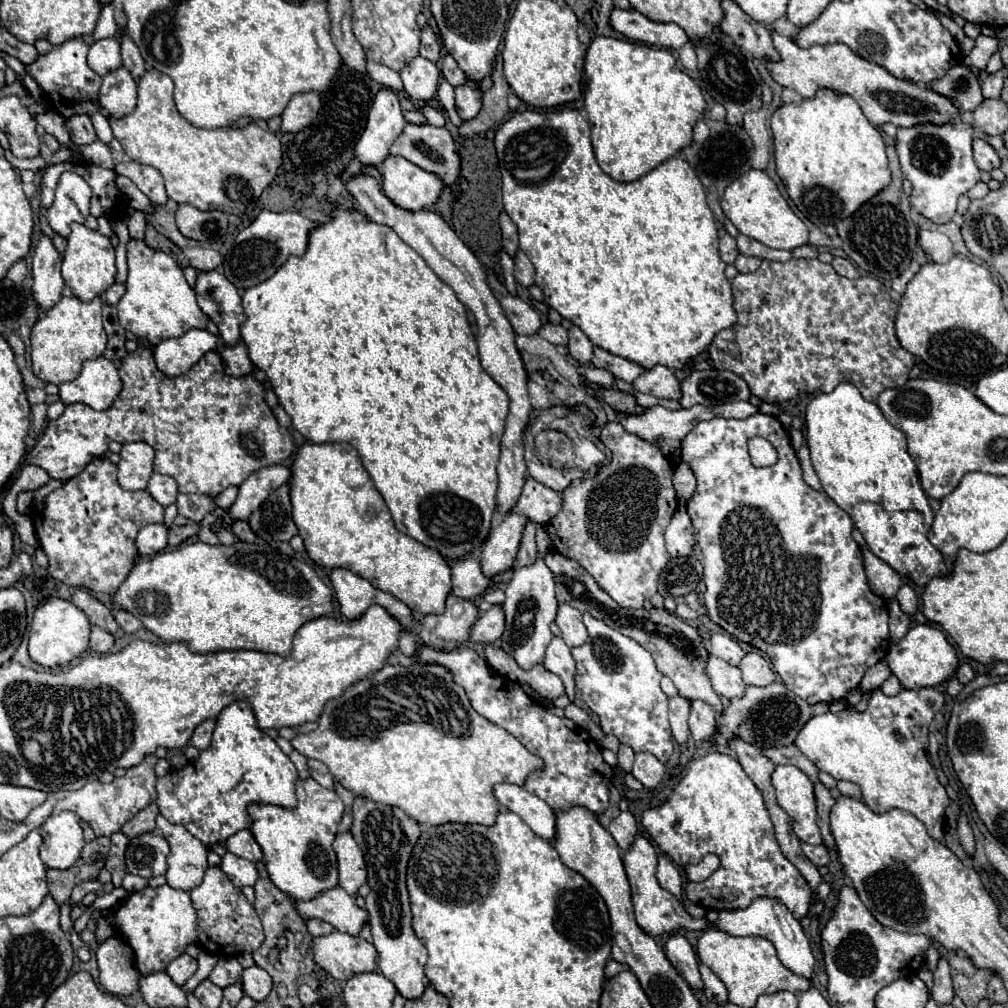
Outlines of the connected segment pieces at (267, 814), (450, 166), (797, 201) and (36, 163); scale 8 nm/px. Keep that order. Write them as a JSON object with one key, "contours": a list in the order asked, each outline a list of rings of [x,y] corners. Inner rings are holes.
{"contours":[[[[298,779],[296,795],[296,809],[252,805],[248,809],[254,819],[250,831],[264,851],[264,861],[272,883],[296,901],[310,901],[338,885],[338,861],[332,841],[344,813],[344,803],[332,789],[324,789],[312,779]]],[[[408,123],[404,131],[398,135],[398,139],[390,147],[392,155],[400,155],[406,161],[418,165],[424,171],[430,171],[440,177],[444,187],[452,187],[454,181],[460,177],[460,157],[454,145],[454,139],[448,129],[438,129],[432,125],[412,125]]],[[[818,91],[814,99],[802,99],[802,103],[798,103],[798,105],[794,105],[794,103],[784,103],[782,107],[778,107],[778,109],[774,111],[770,127],[772,127],[776,171],[778,171],[780,179],[784,181],[784,185],[788,187],[788,193],[790,193],[790,199],[794,201],[794,205],[806,215],[806,219],[810,219],[810,221],[812,221],[814,225],[818,225],[820,229],[824,229],[826,225],[836,225],[836,223],[842,221],[844,217],[852,215],[862,203],[866,203],[868,199],[872,199],[876,193],[880,193],[882,189],[886,189],[886,187],[890,185],[890,171],[888,171],[888,159],[886,159],[886,151],[884,151],[884,149],[886,149],[884,137],[882,137],[882,133],[880,133],[874,125],[870,125],[870,121],[868,121],[868,119],[864,117],[864,113],[860,111],[858,103],[856,103],[852,97],[848,97],[848,95],[836,95],[836,93],[832,93],[832,91]]],[[[8,149],[4,151],[6,159],[16,167],[16,169],[30,169],[30,171],[38,171],[38,169],[46,169],[50,163],[44,159],[44,157],[34,157],[34,159],[20,159],[20,157],[14,157]]]]}

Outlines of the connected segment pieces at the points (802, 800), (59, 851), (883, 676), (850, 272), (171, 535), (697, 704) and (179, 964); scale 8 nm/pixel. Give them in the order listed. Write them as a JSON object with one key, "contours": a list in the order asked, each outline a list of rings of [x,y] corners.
{"contours":[[[[778,765],[772,775],[778,805],[790,815],[792,829],[800,841],[822,845],[820,829],[816,825],[816,797],[812,779],[792,765]]],[[[62,811],[58,815],[50,815],[38,833],[42,835],[40,859],[46,867],[68,869],[76,863],[84,847],[82,827],[76,813]]],[[[880,661],[878,665],[870,667],[868,673],[864,675],[864,679],[862,679],[862,683],[860,683],[860,691],[862,691],[862,693],[872,693],[874,689],[880,689],[882,683],[884,683],[888,677],[890,677],[890,669],[888,669],[888,665],[886,665],[884,661]]],[[[834,257],[832,267],[834,267],[834,271],[836,271],[838,275],[842,275],[842,277],[848,277],[848,279],[858,279],[858,277],[860,277],[858,269],[856,269],[856,267],[854,267],[854,265],[852,265],[848,259]]],[[[188,523],[188,525],[184,525],[184,527],[172,527],[170,531],[168,531],[168,547],[178,547],[182,541],[186,541],[188,537],[192,537],[192,535],[196,535],[198,533],[198,523]]],[[[692,701],[690,703],[690,733],[694,737],[694,743],[698,749],[710,749],[712,745],[708,743],[708,737],[714,733],[716,729],[716,711],[712,705],[708,705],[706,701]]],[[[182,953],[180,957],[176,957],[168,967],[166,967],[166,973],[172,977],[172,981],[176,985],[184,985],[194,973],[196,973],[198,965],[196,965],[196,959],[190,957],[188,953]]]]}

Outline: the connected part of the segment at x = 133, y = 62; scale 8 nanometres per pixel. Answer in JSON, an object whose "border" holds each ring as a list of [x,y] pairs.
{"border":[[[122,35],[120,45],[122,45],[122,61],[124,61],[124,67],[130,71],[130,75],[134,77],[134,81],[140,81],[140,77],[146,71],[144,69],[144,59],[140,57],[140,51],[136,49],[136,45],[126,35]]]}

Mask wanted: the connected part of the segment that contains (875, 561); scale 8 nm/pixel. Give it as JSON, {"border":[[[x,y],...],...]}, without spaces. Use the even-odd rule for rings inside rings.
{"border":[[[864,547],[862,553],[864,553],[864,567],[866,567],[870,589],[884,599],[894,597],[902,585],[902,577],[884,561],[880,561],[874,553],[870,553],[868,547]]]}

